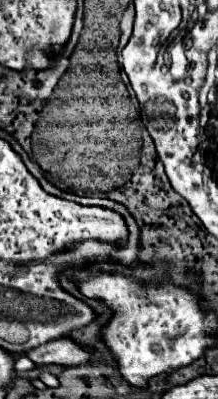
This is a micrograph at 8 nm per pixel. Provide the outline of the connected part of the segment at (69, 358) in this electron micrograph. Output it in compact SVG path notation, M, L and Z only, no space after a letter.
M69 338L51 340L51 342L35 348L35 350L29 350L25 356L31 358L31 362L37 368L49 366L49 364L77 366L77 364L89 360L89 352L85 348L81 348L79 344L75 344L73 340L69 340Z

